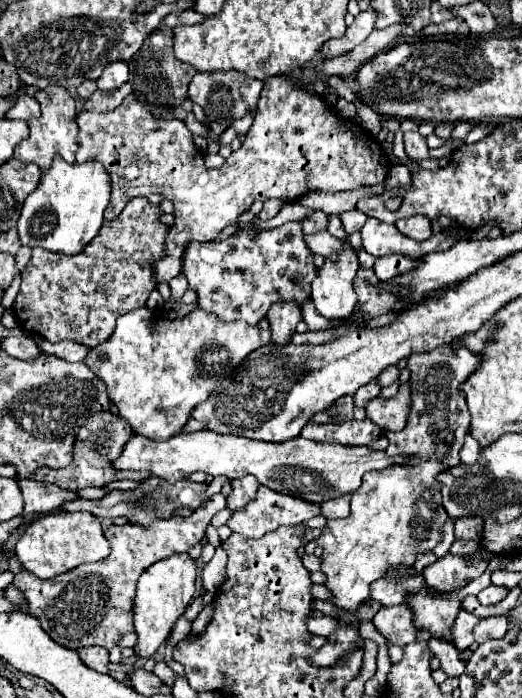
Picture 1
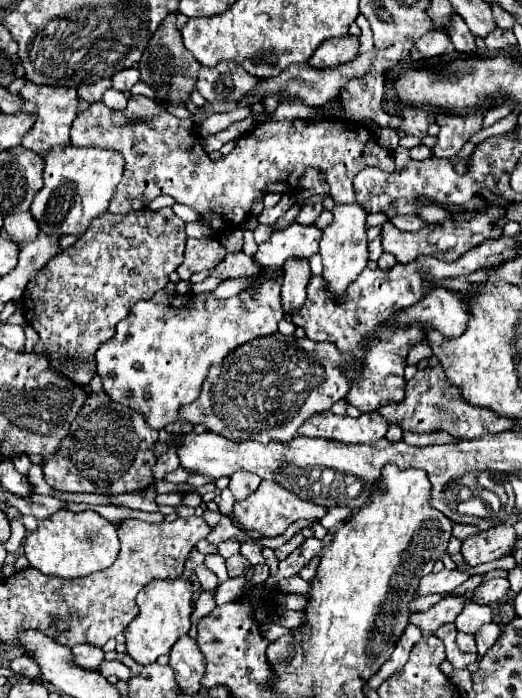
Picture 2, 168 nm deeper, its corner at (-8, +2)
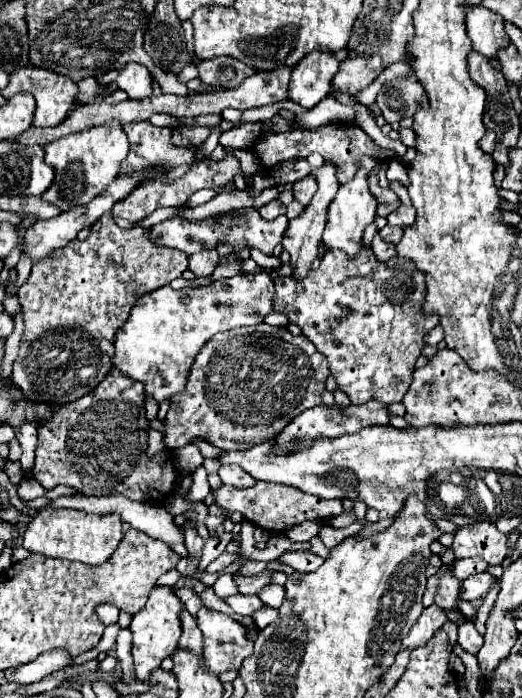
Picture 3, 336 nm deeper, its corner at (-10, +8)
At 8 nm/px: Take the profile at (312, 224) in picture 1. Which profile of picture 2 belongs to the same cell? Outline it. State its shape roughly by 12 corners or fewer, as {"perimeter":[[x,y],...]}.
{"perimeter":[[318,200],[302,206],[296,222],[314,224],[324,206]]}

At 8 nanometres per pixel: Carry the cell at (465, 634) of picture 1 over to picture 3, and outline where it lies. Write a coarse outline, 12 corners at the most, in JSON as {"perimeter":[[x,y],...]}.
{"perimeter":[[472,622],[458,628],[458,644],[478,654],[482,636]]}

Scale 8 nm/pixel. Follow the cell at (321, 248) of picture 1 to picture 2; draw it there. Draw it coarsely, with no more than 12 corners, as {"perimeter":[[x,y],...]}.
{"perimeter":[[290,224],[258,246],[260,266],[318,254],[320,228]]}

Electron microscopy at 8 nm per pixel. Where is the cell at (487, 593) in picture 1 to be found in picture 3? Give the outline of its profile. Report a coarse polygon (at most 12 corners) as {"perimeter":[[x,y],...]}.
{"perimeter":[[488,572],[462,580],[462,600],[484,598],[496,578]]}

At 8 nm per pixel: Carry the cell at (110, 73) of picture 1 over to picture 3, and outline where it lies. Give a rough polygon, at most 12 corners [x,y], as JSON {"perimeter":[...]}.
{"perimeter":[[130,62],[120,70],[116,86],[128,98],[152,96],[146,66]]}

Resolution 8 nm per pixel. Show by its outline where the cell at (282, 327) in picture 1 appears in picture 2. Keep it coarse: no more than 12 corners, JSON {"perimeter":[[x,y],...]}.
{"perimeter":[[306,258],[284,264],[282,308],[290,318],[306,300],[310,266]]}

